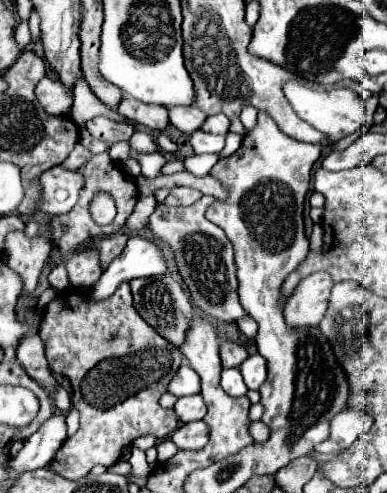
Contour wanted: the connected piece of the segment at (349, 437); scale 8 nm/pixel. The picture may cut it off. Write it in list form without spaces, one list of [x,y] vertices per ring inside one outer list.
[[[343,409],[331,419],[329,427],[331,427],[329,439],[325,439],[315,447],[315,451],[321,455],[337,453],[345,447],[351,447],[351,443],[357,441],[371,427],[371,419],[369,415],[361,415],[361,411]]]

